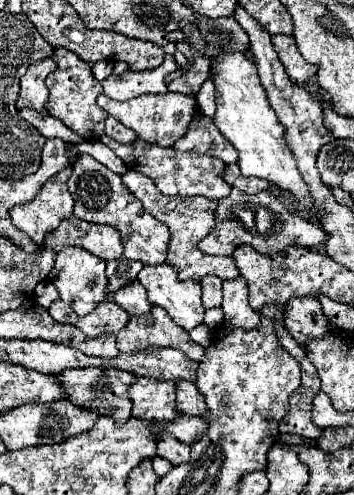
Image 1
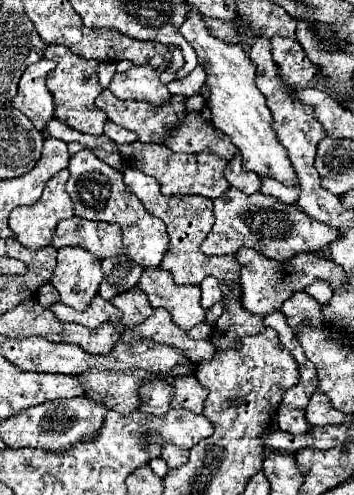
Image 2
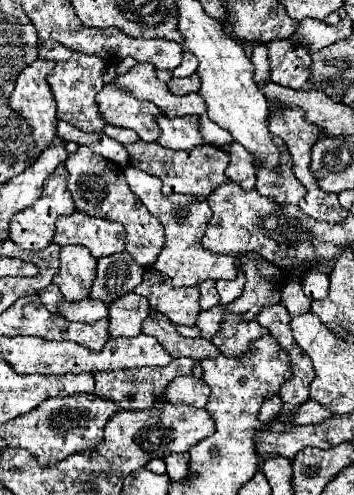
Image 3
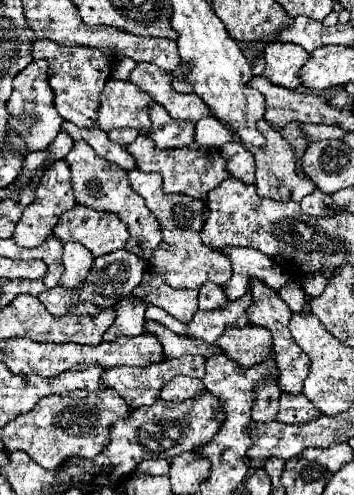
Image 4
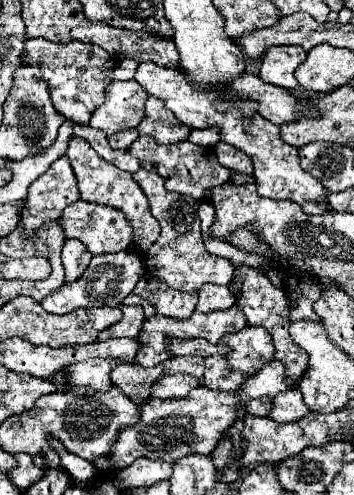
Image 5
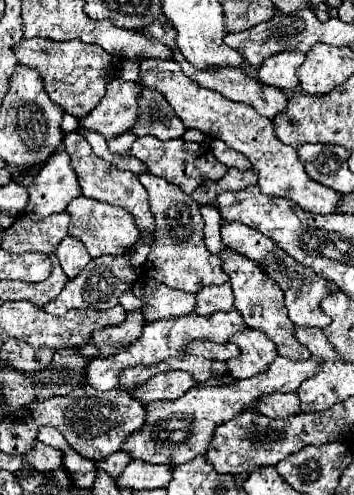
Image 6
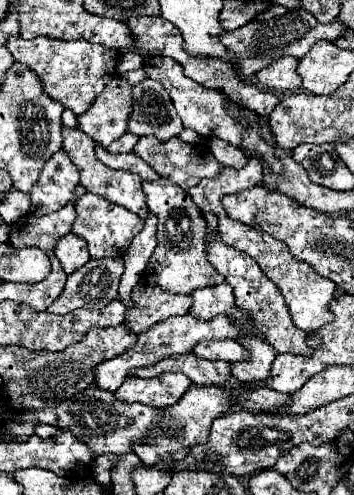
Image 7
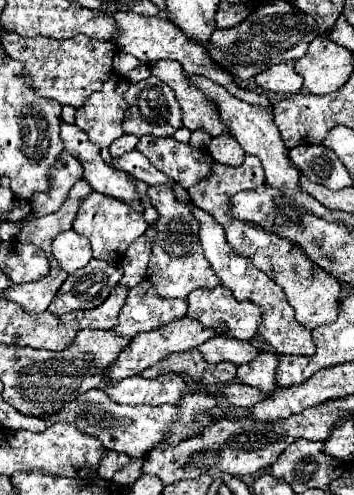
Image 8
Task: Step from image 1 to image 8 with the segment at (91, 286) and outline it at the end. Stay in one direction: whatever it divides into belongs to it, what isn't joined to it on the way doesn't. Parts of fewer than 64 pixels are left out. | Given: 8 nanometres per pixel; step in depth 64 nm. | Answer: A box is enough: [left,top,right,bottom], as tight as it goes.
[52,230,92,274]

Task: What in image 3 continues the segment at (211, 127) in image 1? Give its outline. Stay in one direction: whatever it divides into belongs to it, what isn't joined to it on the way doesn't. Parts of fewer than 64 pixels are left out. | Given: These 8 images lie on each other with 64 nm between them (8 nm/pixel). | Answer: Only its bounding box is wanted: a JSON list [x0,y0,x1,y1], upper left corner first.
[158,116,204,150]

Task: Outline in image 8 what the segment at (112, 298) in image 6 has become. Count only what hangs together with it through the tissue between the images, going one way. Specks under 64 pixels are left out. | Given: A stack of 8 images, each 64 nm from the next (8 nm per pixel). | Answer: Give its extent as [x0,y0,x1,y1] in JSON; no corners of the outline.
[48,260,122,314]

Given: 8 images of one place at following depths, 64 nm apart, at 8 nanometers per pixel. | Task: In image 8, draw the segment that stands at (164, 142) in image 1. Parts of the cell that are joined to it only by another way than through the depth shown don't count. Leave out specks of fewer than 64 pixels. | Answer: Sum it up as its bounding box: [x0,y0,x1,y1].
[76,76,128,148]

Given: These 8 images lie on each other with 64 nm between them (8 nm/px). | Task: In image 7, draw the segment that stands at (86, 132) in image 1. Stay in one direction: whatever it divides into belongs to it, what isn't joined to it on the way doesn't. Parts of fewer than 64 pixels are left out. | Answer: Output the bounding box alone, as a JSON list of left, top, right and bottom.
[6,38,120,116]

